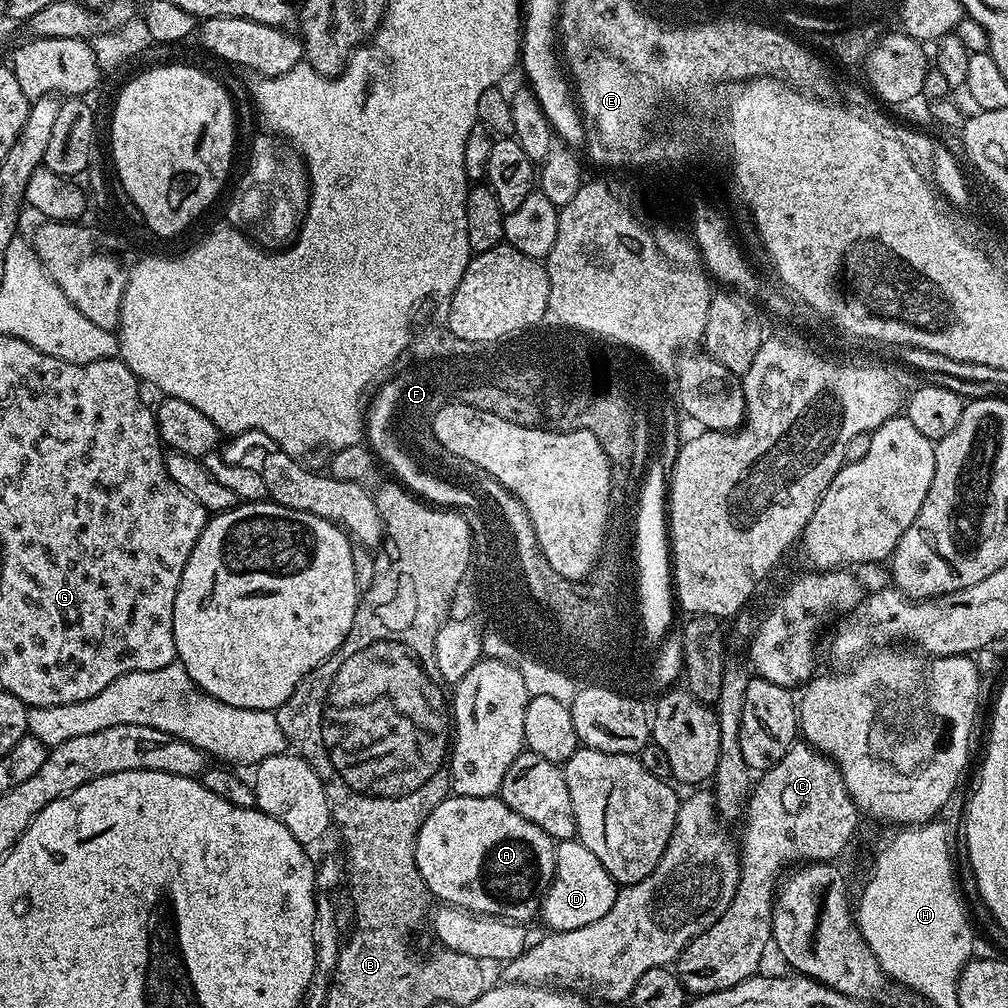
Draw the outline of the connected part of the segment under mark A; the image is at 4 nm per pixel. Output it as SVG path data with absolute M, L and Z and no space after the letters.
M452 794L438 806L434 806L434 810L422 822L422 826L416 835L416 865L426 882L429 893L435 899L437 896L437 901L453 904L456 908L474 912L478 916L500 916L504 920L528 922L531 916L535 917L539 913L542 893L548 889L552 881L554 866L556 865L556 845L557 841L549 838L546 830L542 830L538 826L534 826L534 822L522 818L522 814L514 814L514 810L510 810L510 806L506 806L506 802L502 802L499 795L457 796Z

